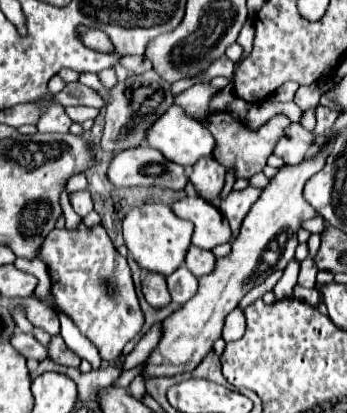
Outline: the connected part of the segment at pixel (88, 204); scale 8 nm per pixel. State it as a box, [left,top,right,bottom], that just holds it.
[70,191,92,217]

